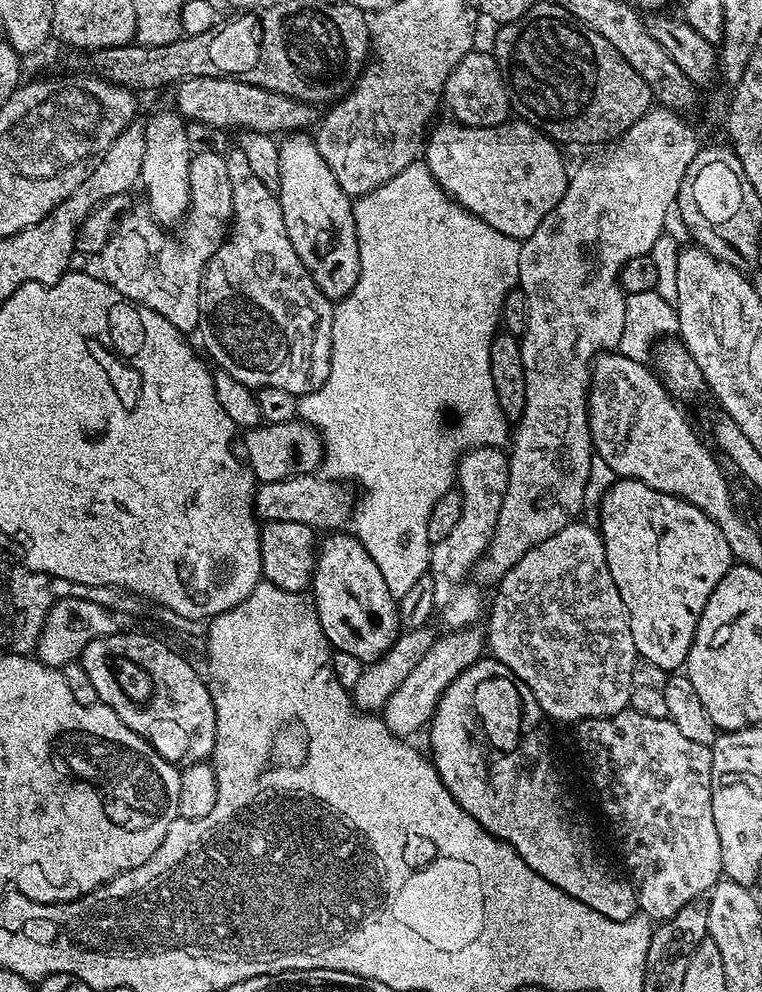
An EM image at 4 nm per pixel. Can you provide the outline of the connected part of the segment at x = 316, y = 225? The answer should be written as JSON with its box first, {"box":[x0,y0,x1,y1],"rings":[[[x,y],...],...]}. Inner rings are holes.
{"box":[278,130,360,302],"rings":[[[296,130],[285,135],[279,141],[278,170],[280,171],[280,220],[284,223],[284,232],[292,243],[291,251],[298,257],[309,278],[326,294],[326,298],[339,302],[349,296],[358,282],[360,273],[360,255],[358,254],[358,238],[352,206],[353,197],[347,196],[338,186],[338,178],[334,178],[334,170],[326,166],[322,154],[318,154],[315,139],[307,131]]]}

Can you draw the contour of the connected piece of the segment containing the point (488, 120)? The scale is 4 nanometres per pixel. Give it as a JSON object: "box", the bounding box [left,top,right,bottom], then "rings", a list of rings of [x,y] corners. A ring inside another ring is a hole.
{"box":[442,52,514,128],"rings":[[[467,52],[462,62],[454,66],[446,82],[442,104],[445,109],[448,107],[448,112],[452,115],[449,117],[455,123],[465,124],[467,128],[493,128],[499,124],[509,123],[514,112],[514,100],[510,95],[501,61],[499,64],[488,52]]]}

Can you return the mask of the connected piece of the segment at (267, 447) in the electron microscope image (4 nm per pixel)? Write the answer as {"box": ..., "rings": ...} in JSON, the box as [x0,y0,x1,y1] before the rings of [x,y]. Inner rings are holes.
{"box":[243,418,324,484],"rings":[[[299,418],[281,424],[261,423],[257,428],[247,429],[243,436],[244,448],[248,451],[248,456],[246,455],[247,463],[251,467],[252,475],[256,477],[260,484],[278,482],[291,476],[306,476],[315,473],[324,463],[324,442],[320,433],[311,424],[305,424]]]}

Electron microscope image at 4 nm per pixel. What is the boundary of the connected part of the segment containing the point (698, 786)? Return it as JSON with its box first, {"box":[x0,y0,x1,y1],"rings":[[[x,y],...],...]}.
{"box":[575,710,724,922],"rings":[[[631,710],[581,720],[575,728],[576,744],[584,755],[584,764],[596,787],[600,808],[620,843],[620,856],[628,867],[626,872],[632,887],[636,889],[639,911],[654,922],[674,918],[682,906],[711,893],[720,883],[724,871],[722,842],[718,842],[712,809],[711,747],[690,742],[690,738],[685,738],[669,719],[650,718]]]}

